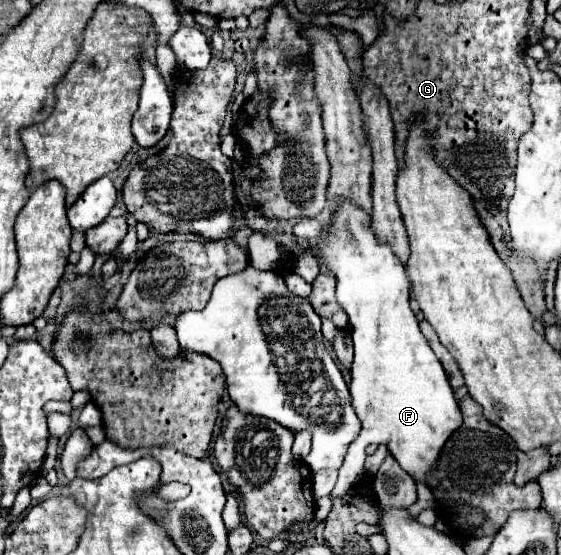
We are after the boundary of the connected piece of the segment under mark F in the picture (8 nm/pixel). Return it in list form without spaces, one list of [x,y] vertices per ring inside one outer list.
[[[338,197],[338,207],[330,217],[330,225],[324,225],[320,241],[312,249],[320,257],[320,263],[326,267],[326,271],[336,277],[336,301],[348,313],[350,319],[348,329],[354,339],[350,395],[352,407],[358,419],[362,421],[362,431],[348,447],[344,465],[340,467],[338,481],[330,493],[330,499],[346,495],[348,489],[357,485],[364,477],[365,449],[370,443],[386,445],[406,473],[430,485],[426,473],[436,463],[446,439],[462,425],[462,413],[458,409],[452,387],[438,357],[430,349],[426,337],[418,327],[418,319],[410,309],[410,281],[406,267],[398,261],[390,245],[378,241],[368,213],[344,197]]]

